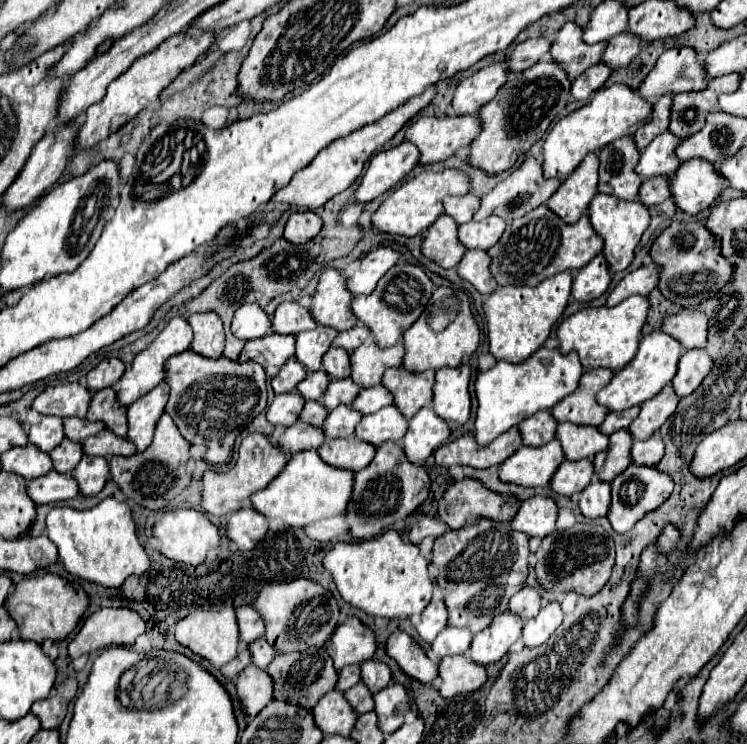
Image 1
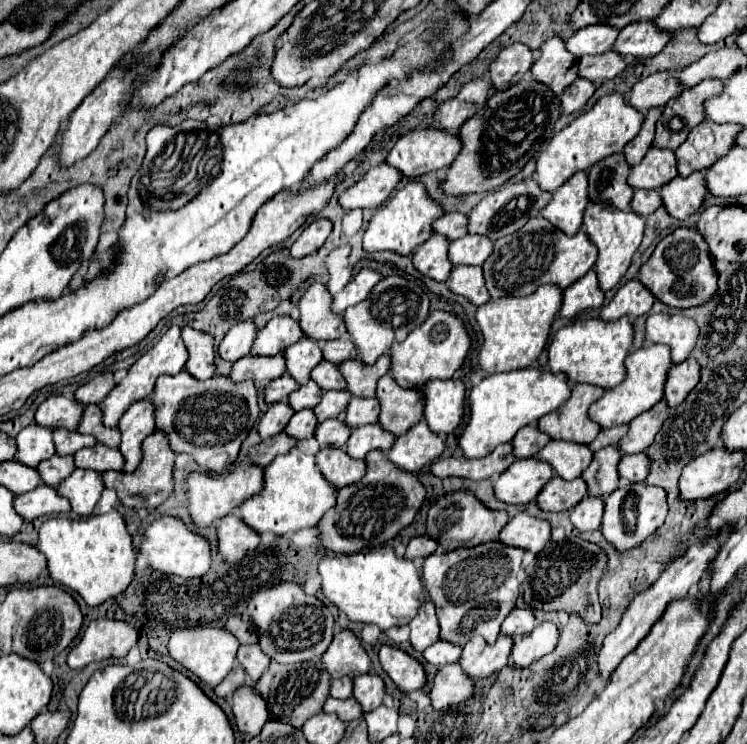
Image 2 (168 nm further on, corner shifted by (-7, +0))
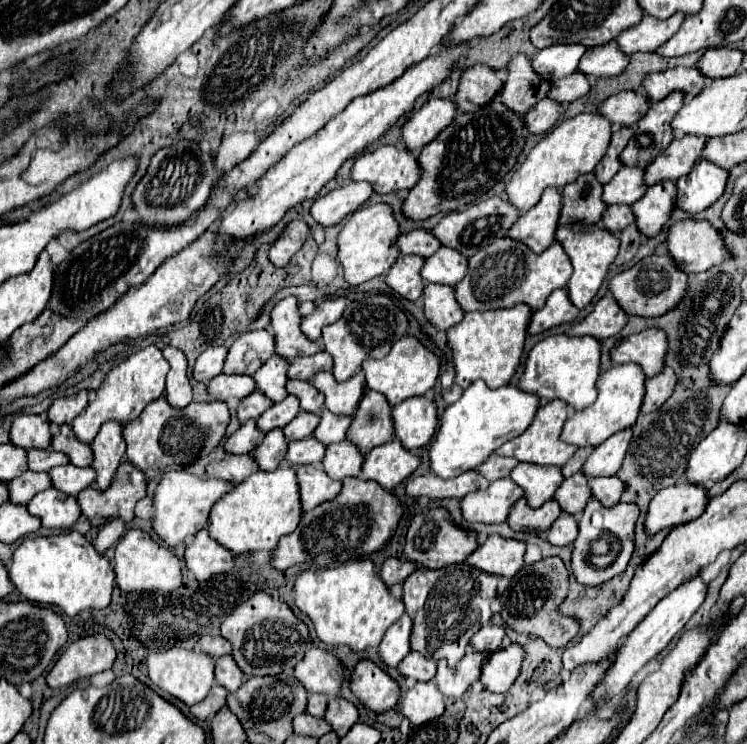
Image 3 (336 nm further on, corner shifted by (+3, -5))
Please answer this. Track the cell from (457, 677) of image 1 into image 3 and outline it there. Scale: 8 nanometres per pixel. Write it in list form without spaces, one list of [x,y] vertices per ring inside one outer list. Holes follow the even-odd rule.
[[[434,681],[416,683],[406,697],[402,699],[400,713],[410,719],[414,725],[422,725],[430,719],[436,719],[444,713],[444,695],[436,687]]]

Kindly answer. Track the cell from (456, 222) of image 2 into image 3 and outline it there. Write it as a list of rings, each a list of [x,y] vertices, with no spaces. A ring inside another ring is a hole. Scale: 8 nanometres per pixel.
[[[416,229],[416,231],[404,233],[398,239],[398,247],[400,247],[402,255],[430,257],[430,255],[434,255],[442,247],[442,243],[432,235],[432,231],[428,231],[428,229]]]

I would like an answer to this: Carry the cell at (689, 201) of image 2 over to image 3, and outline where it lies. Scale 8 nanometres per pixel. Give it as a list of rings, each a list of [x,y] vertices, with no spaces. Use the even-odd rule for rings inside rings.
[[[662,181],[648,187],[642,199],[632,205],[636,225],[646,237],[656,237],[670,221],[672,211],[676,209],[676,191],[678,187],[674,181]]]

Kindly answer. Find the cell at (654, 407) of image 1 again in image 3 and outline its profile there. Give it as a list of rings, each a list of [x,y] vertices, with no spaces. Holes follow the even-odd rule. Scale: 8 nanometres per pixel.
[[[630,427],[614,433],[610,439],[606,439],[602,445],[598,445],[592,451],[592,455],[586,459],[582,467],[582,473],[592,475],[592,477],[594,475],[616,475],[630,447],[630,439],[632,439]]]

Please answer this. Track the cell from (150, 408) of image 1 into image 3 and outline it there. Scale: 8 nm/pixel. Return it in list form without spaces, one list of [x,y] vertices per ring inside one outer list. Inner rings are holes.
[[[110,419],[106,421],[96,439],[92,441],[92,451],[94,451],[94,463],[92,467],[98,471],[98,479],[96,485],[98,489],[106,489],[112,483],[112,477],[116,473],[116,467],[120,465],[120,461],[124,459],[126,453],[126,441],[124,441],[124,427],[122,423]]]

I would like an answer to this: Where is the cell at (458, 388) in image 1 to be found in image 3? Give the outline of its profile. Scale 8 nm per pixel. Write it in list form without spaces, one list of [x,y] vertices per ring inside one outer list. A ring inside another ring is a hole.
[[[410,397],[392,411],[396,437],[406,449],[418,449],[430,443],[438,427],[438,407],[426,397]]]

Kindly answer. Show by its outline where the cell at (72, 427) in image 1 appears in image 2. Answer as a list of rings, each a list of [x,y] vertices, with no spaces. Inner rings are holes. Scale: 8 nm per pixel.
[[[54,430],[54,446],[56,446],[58,456],[68,456],[94,444],[96,440],[92,436],[70,432],[70,430]]]

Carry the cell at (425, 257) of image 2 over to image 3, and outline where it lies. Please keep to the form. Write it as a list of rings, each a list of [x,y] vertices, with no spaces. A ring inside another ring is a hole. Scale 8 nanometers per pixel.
[[[406,255],[400,257],[394,267],[386,273],[386,283],[410,301],[418,301],[424,291],[424,279],[420,275],[424,267],[424,257]]]

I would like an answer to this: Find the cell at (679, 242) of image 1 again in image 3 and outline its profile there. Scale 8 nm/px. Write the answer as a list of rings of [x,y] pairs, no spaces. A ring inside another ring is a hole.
[[[668,251],[652,253],[644,257],[640,263],[636,263],[632,269],[618,273],[610,281],[610,291],[614,297],[618,297],[618,303],[626,313],[642,317],[660,317],[672,311],[686,295],[688,275],[678,267],[678,263],[674,261],[672,255],[668,255]]]

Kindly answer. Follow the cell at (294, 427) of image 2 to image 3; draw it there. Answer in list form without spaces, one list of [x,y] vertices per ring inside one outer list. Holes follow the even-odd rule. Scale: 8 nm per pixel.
[[[280,427],[266,433],[266,439],[254,449],[254,459],[258,461],[260,469],[272,471],[282,463],[288,451],[288,439]]]

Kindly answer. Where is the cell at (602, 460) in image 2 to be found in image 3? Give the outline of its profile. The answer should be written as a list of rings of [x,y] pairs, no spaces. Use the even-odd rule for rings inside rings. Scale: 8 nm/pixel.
[[[578,471],[572,477],[564,479],[564,483],[558,487],[554,499],[560,503],[562,511],[566,511],[570,515],[582,513],[586,503],[592,499],[592,491],[590,491],[590,485],[588,485],[588,475]]]

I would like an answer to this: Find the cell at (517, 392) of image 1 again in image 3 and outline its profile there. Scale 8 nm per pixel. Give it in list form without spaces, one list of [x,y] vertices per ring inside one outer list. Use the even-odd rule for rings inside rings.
[[[484,381],[472,383],[464,391],[464,395],[444,411],[440,419],[440,431],[430,445],[430,469],[444,479],[458,477],[468,469],[476,469],[502,443],[522,435],[522,431],[526,431],[532,423],[538,409],[540,397],[526,393],[516,385],[490,389]]]

